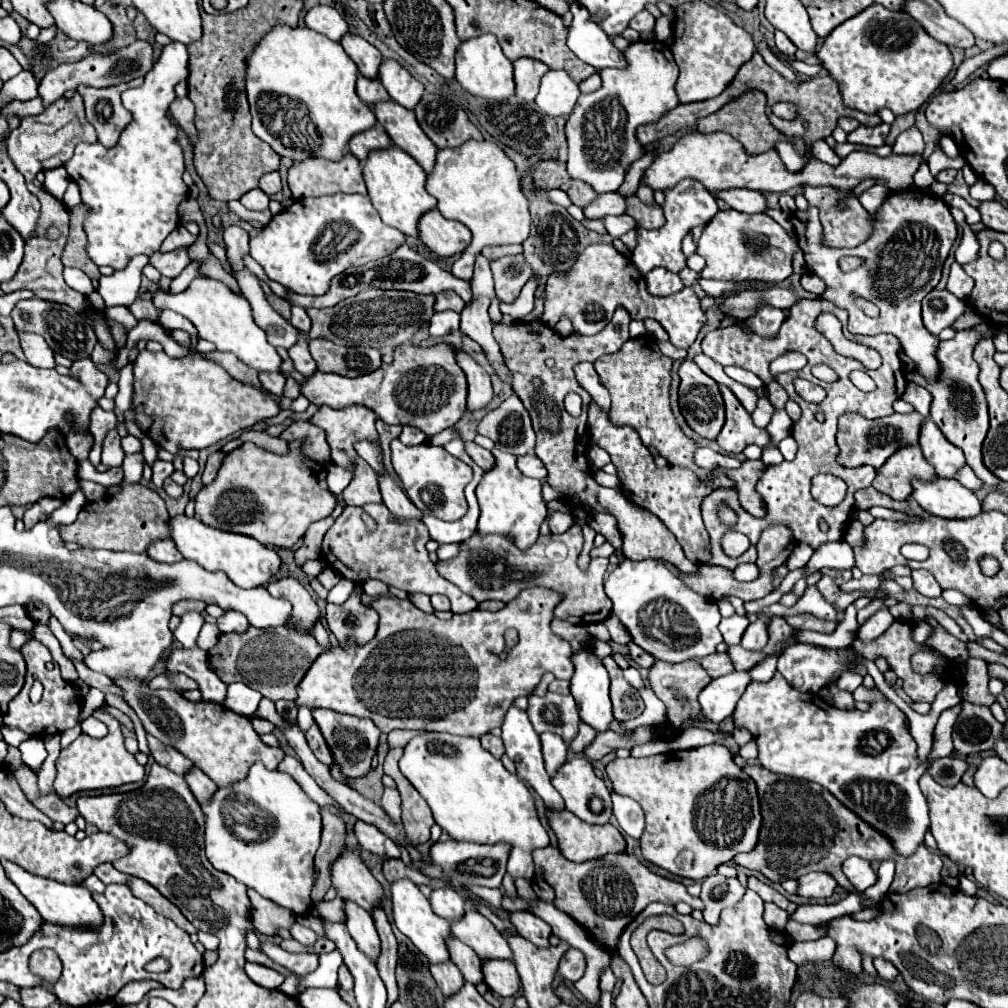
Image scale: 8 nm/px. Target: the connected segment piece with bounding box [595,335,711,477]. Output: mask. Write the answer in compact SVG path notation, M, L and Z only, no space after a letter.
M649 335L629 339L621 351L603 355L595 361L595 371L601 379L601 383L609 389L611 393L611 421L619 425L631 425L639 435L641 441L647 447L657 449L659 455L667 457L671 465L677 467L687 467L695 471L699 477L709 477L709 469L701 469L693 463L693 451L697 445L683 435L679 429L671 407L669 407L669 385L671 385L671 359L665 357L655 339Z

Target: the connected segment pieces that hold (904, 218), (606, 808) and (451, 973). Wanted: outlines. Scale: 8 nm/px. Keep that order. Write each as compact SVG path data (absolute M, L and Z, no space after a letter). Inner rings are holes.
M917 187L907 189L905 193L893 193L881 203L877 213L871 215L875 233L871 233L871 237L861 245L841 251L819 245L822 225L819 223L817 207L809 205L807 213L793 213L791 219L795 233L799 237L799 245L805 251L805 261L809 263L809 271L819 275L827 283L827 291L821 297L849 311L849 333L895 335L901 341L903 351L915 361L917 369L929 381L935 381L939 375L939 361L935 359L935 349L939 341L925 329L921 321L921 299L939 283L943 263L957 239L957 223L949 211L949 205L937 195L919 193ZM899 251L909 251L909 259L893 259L893 255L903 255ZM845 255L853 255L863 263L857 269L843 273L839 267L839 259ZM855 297L863 297L875 303L881 309L881 315L875 319L867 317L855 305Z
M573 757L565 761L559 771L551 777L553 787L565 799L565 809L577 815L585 823L609 823L611 793L603 779L593 773L591 763L585 757ZM589 801L601 801L601 809L593 811Z
M443 961L443 963L429 963L429 969L431 969L431 975L433 979L437 981L441 993L445 997L457 993L461 987L463 987L463 975L459 973L457 965L451 963L451 961Z

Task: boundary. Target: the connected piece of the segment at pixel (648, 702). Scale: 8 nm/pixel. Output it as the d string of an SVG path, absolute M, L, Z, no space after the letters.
M645 685L639 693L641 693L641 697L643 697L643 701L645 701L645 711L643 711L643 715L641 715L641 717L623 722L625 732L628 732L640 725L656 727L659 723L663 723L663 721L665 721L665 717L663 717L665 707L663 707L663 703L653 695L653 691L649 689L649 685Z

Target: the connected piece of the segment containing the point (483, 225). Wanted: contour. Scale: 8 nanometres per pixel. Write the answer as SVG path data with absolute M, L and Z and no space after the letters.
M467 141L461 147L455 147L455 149L439 149L437 151L435 167L427 175L427 191L437 197L437 201L439 201L437 203L437 209L441 211L441 215L445 215L447 219L461 221L463 225L469 227L469 231L473 235L469 247L453 263L453 275L455 277L459 277L463 281L471 281L475 255L481 253L483 247L511 244L521 245L529 237L529 231L531 231L531 215L529 215L529 207L527 207L527 197L523 195L519 181L521 181L521 177L515 171L515 163L493 141Z

